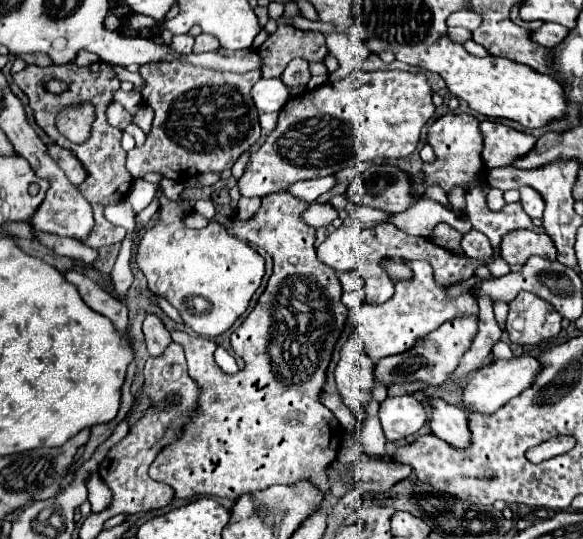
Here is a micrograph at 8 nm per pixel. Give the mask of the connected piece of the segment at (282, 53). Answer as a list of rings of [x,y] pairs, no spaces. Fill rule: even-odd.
[[[279,25],[277,31],[273,35],[267,37],[267,41],[257,49],[259,57],[261,57],[261,71],[265,79],[271,77],[281,77],[281,73],[285,71],[285,67],[289,65],[291,59],[295,57],[303,57],[307,61],[323,61],[327,55],[327,47],[325,47],[325,35],[319,31],[301,31],[293,25]]]

